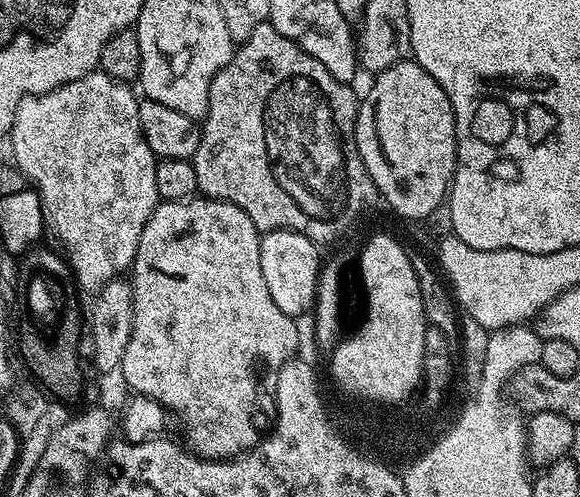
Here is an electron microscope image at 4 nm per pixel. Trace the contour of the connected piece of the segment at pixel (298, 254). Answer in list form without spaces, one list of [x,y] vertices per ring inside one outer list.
[[[268,231],[261,236],[261,241],[260,269],[264,269],[264,282],[268,284],[268,293],[272,293],[272,301],[291,317],[299,317],[306,310],[309,312],[315,306],[318,294],[319,244],[295,231]]]

